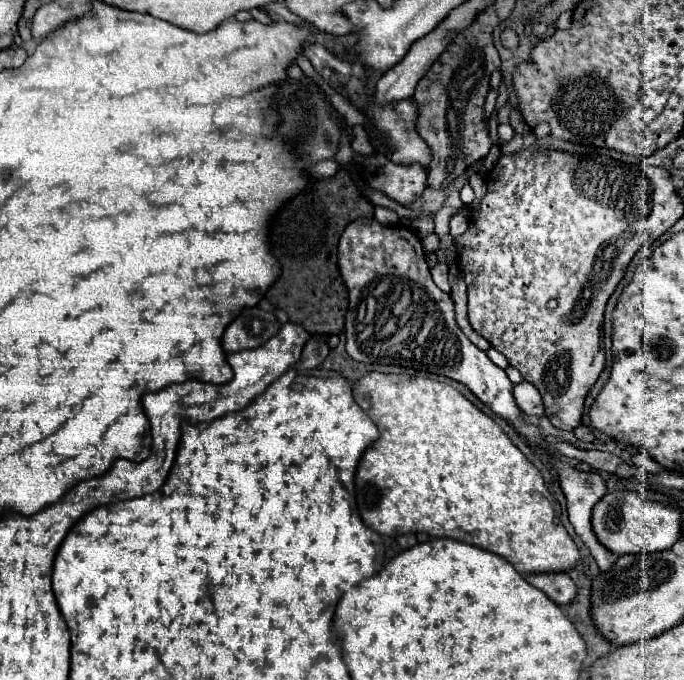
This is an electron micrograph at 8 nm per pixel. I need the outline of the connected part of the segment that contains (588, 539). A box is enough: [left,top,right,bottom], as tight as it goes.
[553,460,617,570]

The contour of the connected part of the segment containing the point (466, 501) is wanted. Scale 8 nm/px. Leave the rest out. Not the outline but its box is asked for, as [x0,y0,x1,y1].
[353,372,579,574]

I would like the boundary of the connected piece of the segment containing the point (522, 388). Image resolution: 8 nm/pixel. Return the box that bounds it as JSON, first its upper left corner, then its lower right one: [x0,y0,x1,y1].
[513,380,545,416]

